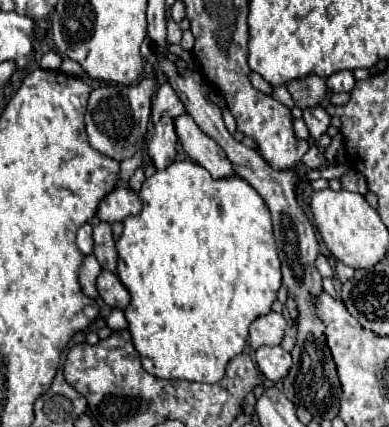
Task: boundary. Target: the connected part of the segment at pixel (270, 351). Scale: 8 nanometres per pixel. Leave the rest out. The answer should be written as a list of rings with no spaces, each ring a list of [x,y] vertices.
[[[263,346],[255,352],[257,366],[267,380],[279,382],[291,368],[291,354],[281,346]]]

